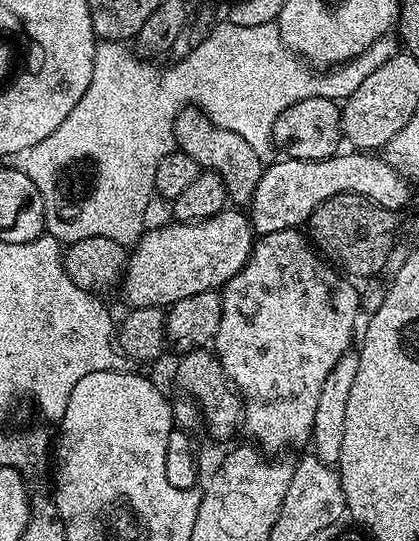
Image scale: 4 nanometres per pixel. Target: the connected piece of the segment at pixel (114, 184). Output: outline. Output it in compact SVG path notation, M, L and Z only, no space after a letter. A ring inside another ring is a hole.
M227 21L217 22L205 37L201 44L194 49L188 57L178 60L171 64L169 71L164 71L160 75L160 71L152 61L142 61L140 56L128 51L123 42L120 41L100 41L97 42L94 49L94 73L90 77L90 85L86 85L86 93L82 93L78 105L74 105L74 109L70 109L70 113L66 116L66 121L62 121L62 125L58 125L58 129L54 129L54 133L50 133L50 137L45 137L42 141L38 141L38 145L30 145L30 149L20 152L18 156L18 166L22 173L26 173L26 177L30 177L30 181L34 181L34 185L38 185L38 193L42 193L42 205L44 206L44 226L47 234L53 235L54 238L60 240L61 244L77 243L86 237L110 237L110 241L118 241L126 248L131 248L140 239L146 230L144 224L144 214L148 211L148 202L154 199L156 186L154 185L154 169L158 169L158 161L162 161L162 157L166 157L174 150L174 140L172 137L172 122L176 119L179 111L185 110L189 105L199 109L207 119L214 125L218 125L222 129L228 129L230 133L238 133L238 137L243 137L250 144L250 149L254 149L254 153L258 153L258 157L262 161L268 161L273 158L274 144L272 142L272 130L274 129L274 121L278 121L278 117L286 109L290 109L290 105L294 105L298 101L306 101L310 97L326 97L327 99L335 99L343 101L351 97L354 89L358 89L358 85L362 85L362 81L366 81L366 77L370 77L370 73L374 73L374 69L379 69L381 65L386 65L386 61L390 61L390 57L394 57L402 47L402 44L395 34L389 33L378 37L378 41L374 41L374 45L370 45L370 49L366 49L366 53L362 53L358 57L354 57L350 61L340 64L338 67L331 69L317 69L304 62L299 55L296 55L284 44L280 37L280 30L276 28L275 23L267 23L266 25L234 25ZM76 159L89 159L92 162L92 188L88 191L85 199L76 199L73 203L67 203L66 200L60 199L60 178L64 175L67 167L72 167L76 163Z

